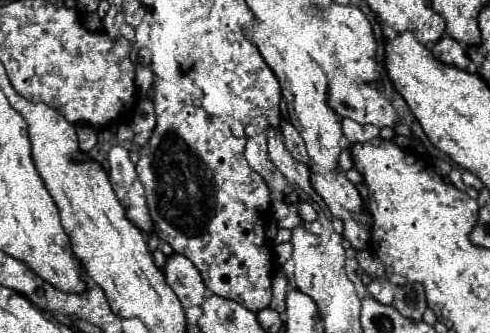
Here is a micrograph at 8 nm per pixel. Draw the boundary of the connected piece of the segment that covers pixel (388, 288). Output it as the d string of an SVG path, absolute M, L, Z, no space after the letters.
M375 279L367 289L379 303L393 305L393 301L395 301L395 285L391 285L387 279Z

